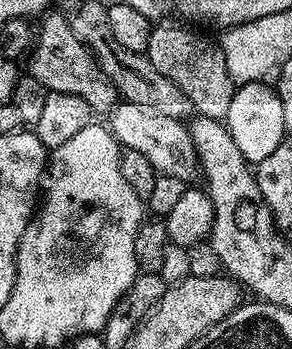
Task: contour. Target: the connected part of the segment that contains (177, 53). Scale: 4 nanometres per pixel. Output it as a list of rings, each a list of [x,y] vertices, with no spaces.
[[[154,25],[149,41],[147,56],[171,84],[175,84],[191,100],[194,111],[203,118],[224,120],[227,108],[231,108],[231,96],[235,83],[231,72],[227,72],[227,60],[220,45],[193,30],[184,30],[181,26]]]

